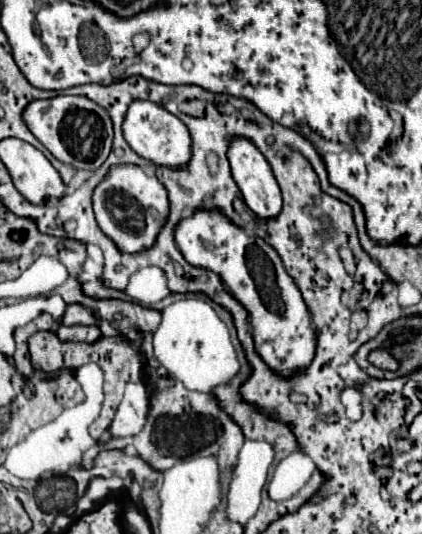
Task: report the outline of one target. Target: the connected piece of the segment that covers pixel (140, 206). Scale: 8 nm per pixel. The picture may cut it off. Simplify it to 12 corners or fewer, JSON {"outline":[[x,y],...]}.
{"outline":[[111,165],[95,219],[121,251],[155,243],[165,187],[143,167]]}

